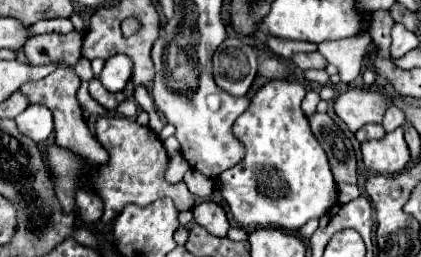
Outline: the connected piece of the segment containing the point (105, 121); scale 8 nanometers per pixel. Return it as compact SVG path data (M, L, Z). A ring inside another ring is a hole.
M102 116L96 120L96 138L110 156L106 164L90 164L76 152L68 152L68 148L58 148L56 144L46 146L44 164L48 170L50 182L54 184L54 192L60 202L60 208L64 212L76 210L74 200L76 200L78 186L88 186L96 196L100 196L100 200L104 202L104 214L102 214L104 224L110 224L126 204L148 206L154 200L172 198L178 212L194 208L196 198L188 190L188 186L184 182L170 184L166 180L170 158L162 146L162 140L148 126L140 126L136 120L130 120L130 118Z

